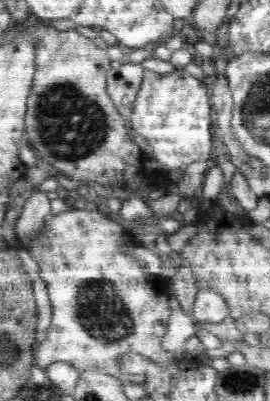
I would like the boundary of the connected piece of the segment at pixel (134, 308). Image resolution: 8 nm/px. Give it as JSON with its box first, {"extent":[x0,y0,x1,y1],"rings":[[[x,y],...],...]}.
{"extent":[29,208,173,384],"rings":[[[72,208],[57,215],[50,215],[44,222],[43,231],[29,245],[30,255],[37,261],[40,277],[49,294],[52,318],[45,339],[38,343],[34,352],[35,365],[46,368],[55,362],[67,362],[80,373],[92,370],[127,381],[143,384],[144,374],[125,374],[118,359],[129,352],[137,352],[151,362],[167,365],[173,352],[162,346],[162,337],[167,333],[171,306],[166,291],[160,292],[151,275],[133,256],[121,249],[133,244],[129,229],[124,223],[101,213],[99,210]]]}

